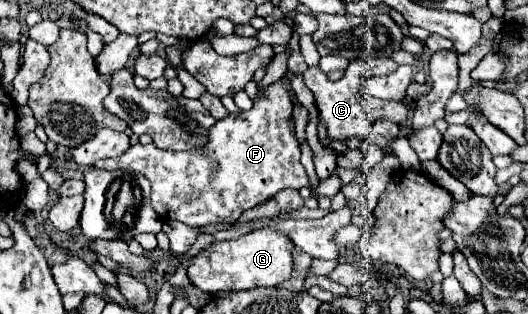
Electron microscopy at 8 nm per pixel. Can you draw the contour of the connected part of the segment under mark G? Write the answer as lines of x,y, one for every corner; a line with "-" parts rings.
262,227
246,233
234,241
216,241
202,251
188,267
188,279
204,293
216,291
242,291
254,287
274,287
292,277
294,251
298,247
280,231

